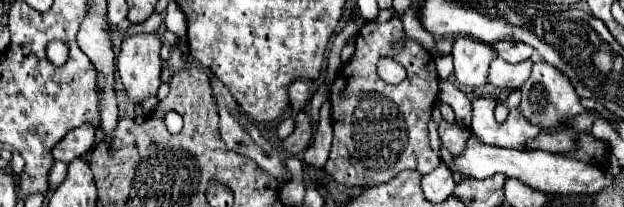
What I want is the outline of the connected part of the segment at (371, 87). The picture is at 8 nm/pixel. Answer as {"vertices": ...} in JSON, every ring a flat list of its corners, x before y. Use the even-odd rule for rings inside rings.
{"vertices":[[391,17,385,23,365,21,355,39,355,55,351,61,343,63,335,81,331,83,333,147,323,171,341,185,371,187,389,181,405,169,417,169,425,175,431,173,441,161,439,155,429,147,427,139,427,121,431,117,433,101,439,93,435,61,431,53,413,39,405,39,405,47,401,51,393,51,391,43,397,39,405,39,399,17],[381,57,391,57,407,69,403,83,389,85,377,75,375,65]]}

